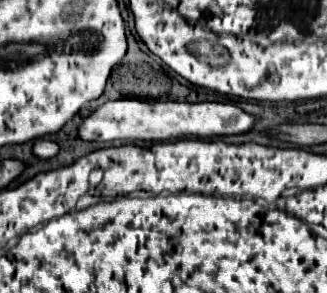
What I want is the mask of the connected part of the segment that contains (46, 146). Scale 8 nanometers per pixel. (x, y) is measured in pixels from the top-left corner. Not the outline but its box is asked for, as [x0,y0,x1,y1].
[34,139,58,159]

